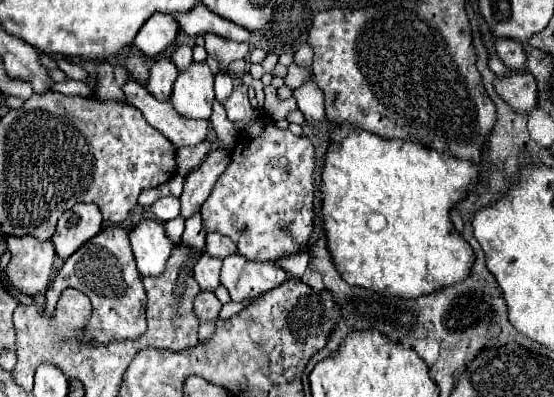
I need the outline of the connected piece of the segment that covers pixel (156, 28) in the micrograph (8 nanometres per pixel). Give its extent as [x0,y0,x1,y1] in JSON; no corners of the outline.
[135,16,179,58]

